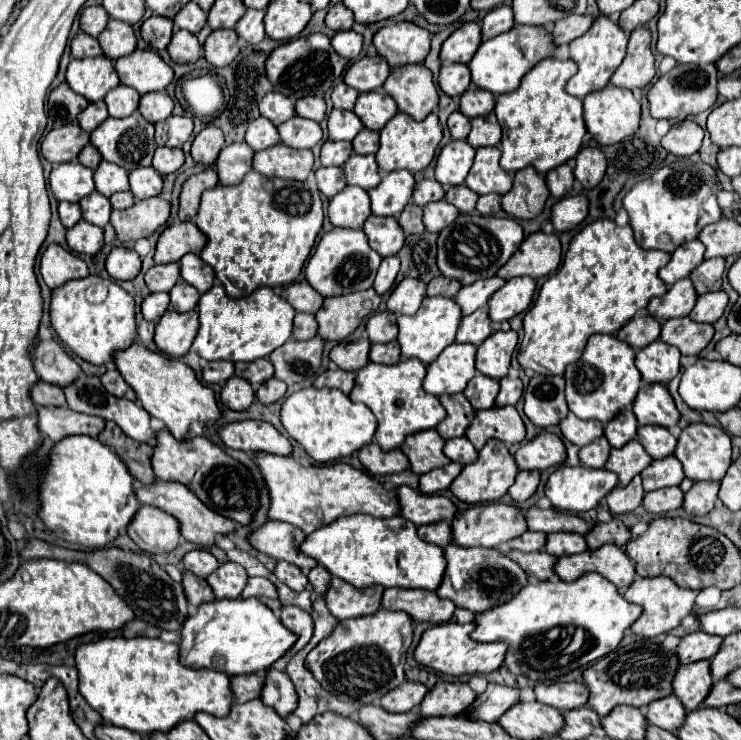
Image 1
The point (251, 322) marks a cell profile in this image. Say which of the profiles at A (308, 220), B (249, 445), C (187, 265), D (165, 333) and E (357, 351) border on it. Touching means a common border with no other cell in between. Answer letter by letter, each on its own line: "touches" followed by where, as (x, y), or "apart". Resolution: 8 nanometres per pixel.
A: touches (243, 295)
B: apart
C: touches (208, 289)
D: touches (198, 328)
E: apart

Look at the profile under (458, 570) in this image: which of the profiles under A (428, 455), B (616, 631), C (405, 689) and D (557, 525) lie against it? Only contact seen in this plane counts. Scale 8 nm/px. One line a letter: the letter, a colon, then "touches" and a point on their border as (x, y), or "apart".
A: apart
B: touches (506, 600)
C: apart
D: apart

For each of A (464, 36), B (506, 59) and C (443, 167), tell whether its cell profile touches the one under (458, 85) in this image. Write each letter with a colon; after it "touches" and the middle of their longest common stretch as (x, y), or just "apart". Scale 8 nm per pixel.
A: touches (456, 62)
B: touches (470, 74)
C: apart

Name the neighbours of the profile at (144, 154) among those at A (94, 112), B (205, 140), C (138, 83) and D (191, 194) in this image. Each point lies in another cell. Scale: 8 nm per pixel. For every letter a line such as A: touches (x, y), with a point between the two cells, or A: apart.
A: touches (99, 125)
B: apart
C: apart
D: apart

